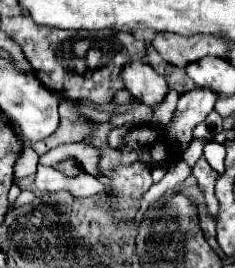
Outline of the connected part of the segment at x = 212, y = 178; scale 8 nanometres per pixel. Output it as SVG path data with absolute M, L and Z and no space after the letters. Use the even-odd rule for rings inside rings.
M201 157L201 159L195 163L195 167L193 167L193 175L195 175L199 187L201 187L203 193L205 193L207 209L209 209L211 217L217 217L217 209L219 209L219 205L217 205L217 199L215 199L215 193L213 193L215 181L217 181L217 177L219 177L217 171L205 161L205 157Z

